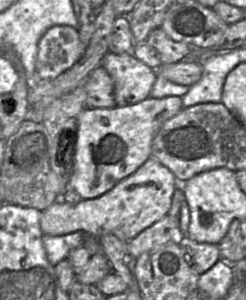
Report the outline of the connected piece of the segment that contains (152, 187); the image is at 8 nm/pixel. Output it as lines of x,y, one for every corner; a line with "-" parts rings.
150,157
133,174
117,183
100,197
81,200
75,205
54,202
41,214
40,228
44,235
63,236
83,232
87,238
108,233
129,242
138,234
168,215
172,197
179,186
174,174
154,157

